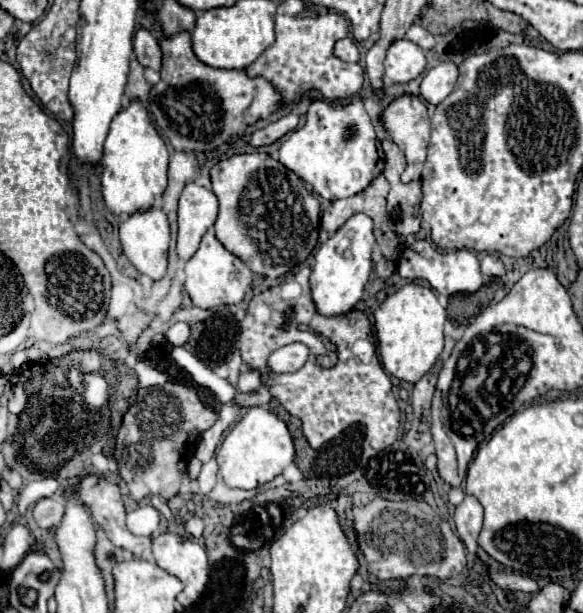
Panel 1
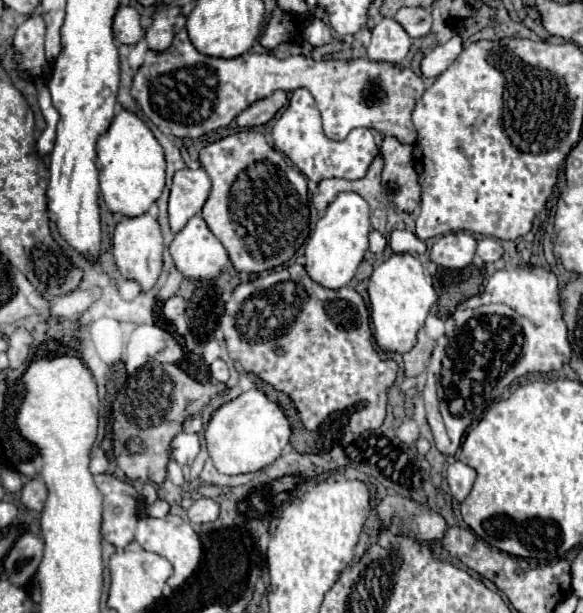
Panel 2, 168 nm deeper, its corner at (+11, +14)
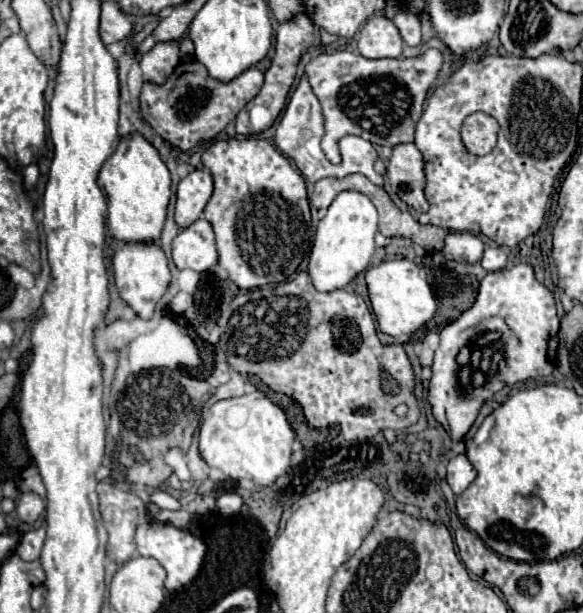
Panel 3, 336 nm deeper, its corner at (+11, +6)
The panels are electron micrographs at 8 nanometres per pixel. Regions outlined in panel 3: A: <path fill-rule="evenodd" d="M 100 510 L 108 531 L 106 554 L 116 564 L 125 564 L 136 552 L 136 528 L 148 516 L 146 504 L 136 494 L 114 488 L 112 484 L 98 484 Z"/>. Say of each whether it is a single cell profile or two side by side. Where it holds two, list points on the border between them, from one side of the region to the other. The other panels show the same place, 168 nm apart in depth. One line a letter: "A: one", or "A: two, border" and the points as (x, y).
A: one

